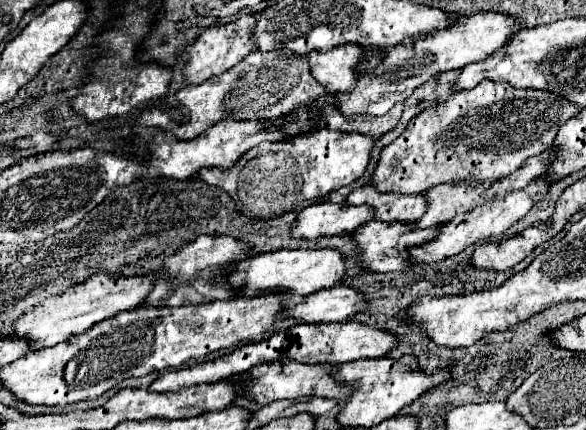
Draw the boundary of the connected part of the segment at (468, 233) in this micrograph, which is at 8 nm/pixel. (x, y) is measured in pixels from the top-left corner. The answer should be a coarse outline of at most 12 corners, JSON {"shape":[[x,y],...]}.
{"shape":[[548,174],[458,214],[412,248],[418,264],[460,254],[504,234],[544,200]]}

